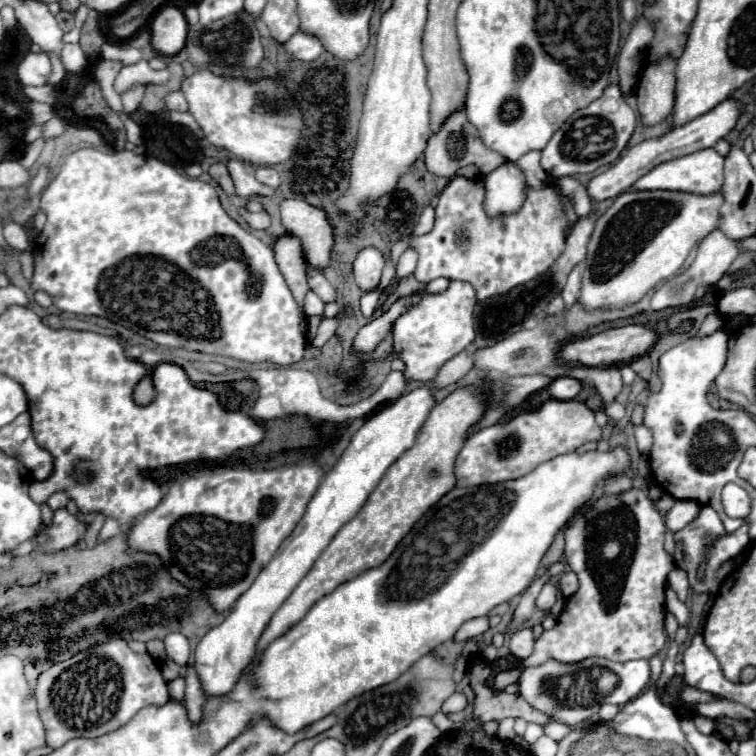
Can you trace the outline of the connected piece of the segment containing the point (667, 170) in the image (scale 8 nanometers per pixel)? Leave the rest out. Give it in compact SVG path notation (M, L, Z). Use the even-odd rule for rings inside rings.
M701 149L689 155L659 163L651 171L647 171L643 177L639 177L631 185L631 191L665 189L665 191L685 191L685 193L695 193L695 195L713 195L713 193L719 193L723 187L723 163L725 159L715 149Z

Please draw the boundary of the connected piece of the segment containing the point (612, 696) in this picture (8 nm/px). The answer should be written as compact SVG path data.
M591 657L591 659L581 661L579 665L599 665L599 667L613 671L619 677L615 689L605 697L605 703L625 705L649 685L649 661L647 659L617 663L617 661L609 661L603 657Z

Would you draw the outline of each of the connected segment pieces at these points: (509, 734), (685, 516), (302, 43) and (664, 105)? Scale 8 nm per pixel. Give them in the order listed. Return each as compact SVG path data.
M505 719L499 723L499 729L497 729L497 737L503 739L503 741L511 741L515 739L515 731L513 731L513 719Z
M675 501L675 505L665 515L665 527L671 533L683 529L689 521L693 521L693 517L697 515L697 509L701 507L695 501Z
M295 33L287 43L285 49L289 55L301 59L301 61L315 61L323 51L323 43L319 41L319 37L309 35L309 33Z
M663 57L649 63L643 71L637 101L645 125L661 123L675 107L675 57Z

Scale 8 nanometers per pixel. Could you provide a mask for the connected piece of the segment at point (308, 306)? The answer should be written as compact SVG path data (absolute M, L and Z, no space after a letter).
M311 291L307 295L307 299L305 299L305 313L307 313L307 317L315 315L315 317L321 317L323 319L323 307L325 307L325 303L321 299L317 299L315 293Z

